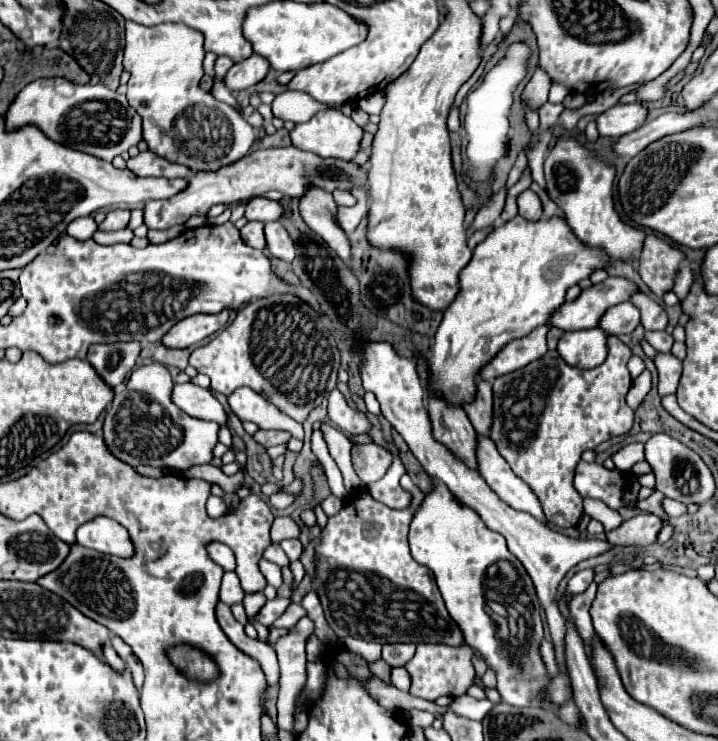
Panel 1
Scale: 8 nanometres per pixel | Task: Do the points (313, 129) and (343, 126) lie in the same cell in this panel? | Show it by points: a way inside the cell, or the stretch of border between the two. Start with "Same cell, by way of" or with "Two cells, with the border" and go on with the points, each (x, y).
Same cell, by way of (326, 136)

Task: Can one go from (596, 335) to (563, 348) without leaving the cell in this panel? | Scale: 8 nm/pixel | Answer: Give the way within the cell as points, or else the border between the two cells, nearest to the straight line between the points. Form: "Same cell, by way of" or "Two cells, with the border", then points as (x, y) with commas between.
Same cell, by way of (580, 344)

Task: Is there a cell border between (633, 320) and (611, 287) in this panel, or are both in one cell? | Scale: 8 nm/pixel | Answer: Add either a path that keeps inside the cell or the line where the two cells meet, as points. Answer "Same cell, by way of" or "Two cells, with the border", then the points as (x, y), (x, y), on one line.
Two cells, with the border (598, 327), (598, 322), (606, 310), (616, 306), (616, 304), (632, 300)

